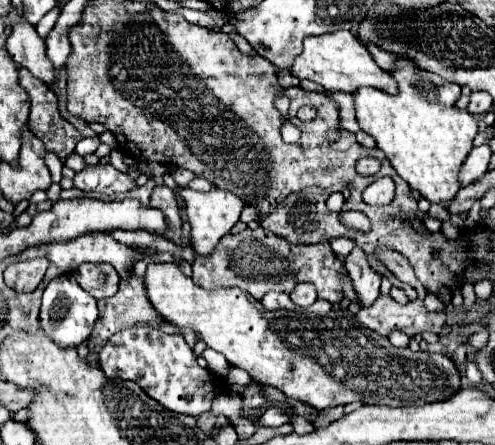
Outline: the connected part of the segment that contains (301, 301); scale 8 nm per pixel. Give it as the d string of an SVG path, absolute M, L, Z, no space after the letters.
M303 282L303 284L297 284L295 288L293 288L293 292L291 292L291 300L297 304L297 306L309 306L309 304L313 304L315 300L317 300L317 292L315 292L315 286L313 284L307 284L307 282Z

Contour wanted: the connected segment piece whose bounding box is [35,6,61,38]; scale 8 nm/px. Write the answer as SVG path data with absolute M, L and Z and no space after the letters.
M55 6L51 12L47 12L47 16L43 16L43 20L39 20L39 24L37 24L35 28L37 28L37 32L41 34L41 38L45 38L45 36L49 34L49 30L51 30L53 24L55 24L55 20L59 18L59 12L61 12L61 8Z

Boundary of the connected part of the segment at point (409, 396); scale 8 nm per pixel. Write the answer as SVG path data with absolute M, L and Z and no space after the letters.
M149 264L145 272L145 288L155 310L169 324L193 330L207 344L207 348L221 352L229 364L247 370L255 382L279 388L289 398L301 400L315 410L345 406L355 400L359 400L361 404L385 406L429 404L433 400L447 400L447 396L453 396L463 386L459 370L449 356L395 348L387 338L379 336L377 332L367 332L367 328L363 328L363 324L359 324L355 320L355 314L351 314L349 310L331 310L325 316L293 310L269 312L261 306L259 300L247 296L247 292L239 288L199 288L197 284L193 284L191 278L175 268L175 264Z

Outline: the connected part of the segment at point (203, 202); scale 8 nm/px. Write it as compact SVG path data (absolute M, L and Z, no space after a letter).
M183 188L179 192L185 200L187 206L187 220L191 224L191 246L197 254L201 256L211 256L211 252L215 250L215 244L219 244L219 240L231 232L231 228L237 224L239 214L243 210L243 202L233 196L231 192L213 188L211 192L195 192L189 188Z

